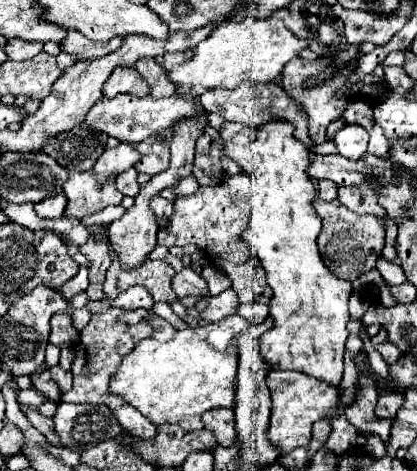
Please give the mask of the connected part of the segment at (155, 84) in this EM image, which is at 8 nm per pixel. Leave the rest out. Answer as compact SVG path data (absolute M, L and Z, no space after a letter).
M143 57L135 63L135 69L141 73L141 77L147 81L147 85L151 87L151 95L153 97L169 97L175 93L175 85L169 81L165 69L161 65L157 65L157 61L153 57Z

